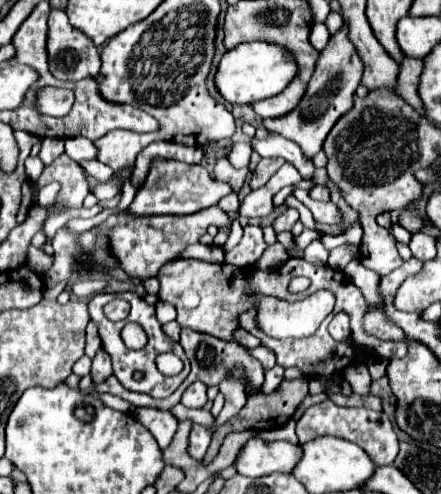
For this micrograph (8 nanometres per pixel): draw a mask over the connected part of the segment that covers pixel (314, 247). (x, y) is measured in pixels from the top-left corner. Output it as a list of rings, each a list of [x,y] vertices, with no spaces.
[[[319,239],[314,240],[304,250],[304,259],[315,265],[327,264],[329,252]]]

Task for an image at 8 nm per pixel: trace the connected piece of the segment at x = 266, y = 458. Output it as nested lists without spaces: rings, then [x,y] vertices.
[[[251,438],[243,446],[237,458],[237,472],[249,478],[267,476],[273,472],[293,472],[301,460],[303,450],[299,444],[291,442],[265,442],[261,438]]]

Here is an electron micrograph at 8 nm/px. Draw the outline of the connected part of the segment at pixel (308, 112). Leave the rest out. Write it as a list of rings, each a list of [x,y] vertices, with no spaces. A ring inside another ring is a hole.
[[[343,24],[339,28],[339,32],[331,36],[327,48],[321,52],[321,56],[317,60],[315,76],[311,78],[309,90],[305,92],[299,108],[295,108],[295,112],[289,112],[287,116],[281,116],[275,120],[263,120],[263,126],[271,132],[277,132],[277,134],[297,142],[303,148],[305,156],[313,158],[321,150],[323,140],[329,134],[329,130],[333,128],[333,124],[351,110],[355,90],[361,84],[361,76],[363,76],[363,62],[357,54],[357,48],[353,46],[353,42],[347,36],[347,24]]]

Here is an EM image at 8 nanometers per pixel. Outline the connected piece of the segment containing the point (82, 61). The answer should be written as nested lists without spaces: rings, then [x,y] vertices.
[[[51,10],[47,52],[51,74],[59,80],[97,76],[95,44],[81,30],[73,28],[61,10]]]

